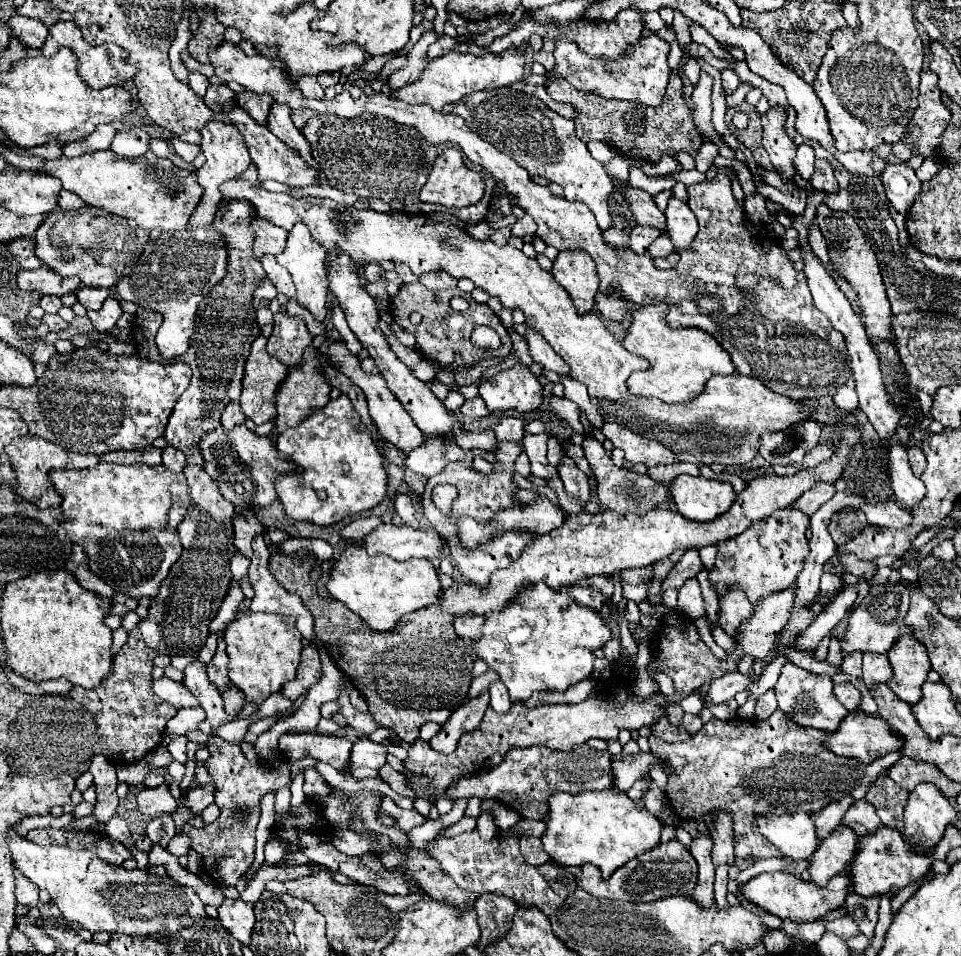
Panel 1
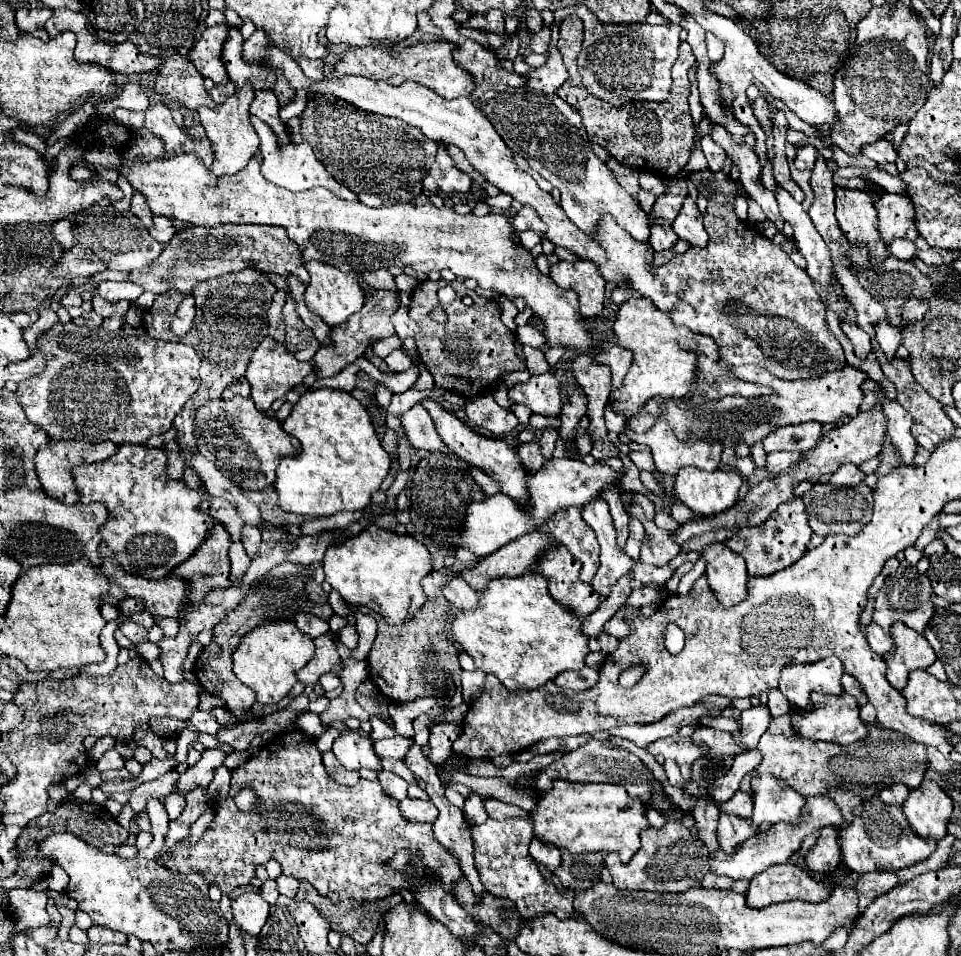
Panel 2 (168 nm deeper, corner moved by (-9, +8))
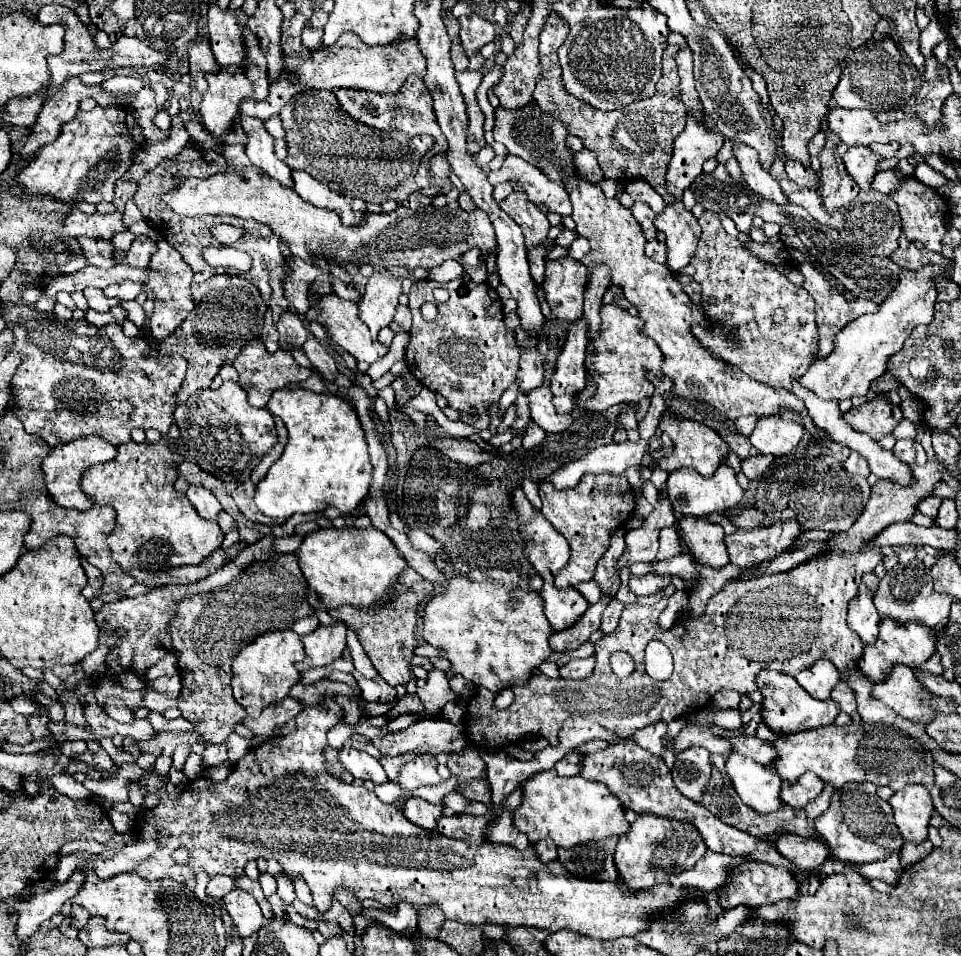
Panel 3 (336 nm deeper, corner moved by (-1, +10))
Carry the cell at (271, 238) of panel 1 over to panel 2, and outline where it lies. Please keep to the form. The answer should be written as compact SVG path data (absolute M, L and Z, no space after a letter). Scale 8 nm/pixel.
M223 224L215 228L193 226L183 232L175 232L169 244L163 248L161 256L147 266L129 274L131 282L139 284L143 290L153 294L165 294L167 290L179 290L181 294L191 294L193 286L243 268L257 268L267 272L277 272L281 276L297 276L305 286L309 282L309 272L303 266L303 256L299 246L287 238L285 230L279 226L253 226L253 224Z

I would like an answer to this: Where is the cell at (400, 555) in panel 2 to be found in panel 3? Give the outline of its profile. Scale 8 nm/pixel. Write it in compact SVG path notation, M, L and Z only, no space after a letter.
M321 528L309 532L297 550L301 572L307 584L319 594L323 604L331 610L343 604L367 608L381 606L393 594L403 594L407 588L399 582L407 568L397 546L377 528Z

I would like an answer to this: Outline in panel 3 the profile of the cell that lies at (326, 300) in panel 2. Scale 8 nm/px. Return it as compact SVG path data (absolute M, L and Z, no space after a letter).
M313 292L313 294L307 296L307 300L309 300L309 312L305 314L305 318L319 322L329 332L331 340L337 342L341 348L345 348L349 354L353 354L357 360L363 360L363 362L371 364L371 362L375 362L375 360L379 360L381 356L387 354L383 344L379 344L379 342L373 344L369 328L359 320L357 302L343 300L335 292L331 292L331 294L315 294Z

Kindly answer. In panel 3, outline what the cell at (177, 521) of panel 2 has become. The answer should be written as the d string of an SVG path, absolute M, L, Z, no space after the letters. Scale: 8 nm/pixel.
M159 440L155 444L151 442L127 442L117 446L117 456L105 464L97 464L87 468L81 476L81 490L89 496L95 504L107 504L117 512L115 518L115 530L109 536L111 546L111 558L117 562L123 570L139 568L139 570L165 570L173 566L185 566L185 564L201 564L203 558L207 558L211 552L221 548L223 532L215 520L203 520L193 504L187 500L185 494L179 494L173 484L177 480L177 472L173 464L183 462L183 458L175 456L165 440Z

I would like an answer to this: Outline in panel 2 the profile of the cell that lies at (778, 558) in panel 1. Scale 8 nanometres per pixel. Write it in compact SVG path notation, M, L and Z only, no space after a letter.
M795 498L781 504L761 526L741 528L731 540L725 542L725 546L729 546L733 552L745 558L749 576L771 576L795 564L807 552L807 542L811 540L811 534L813 530L807 524L805 504L801 498Z

